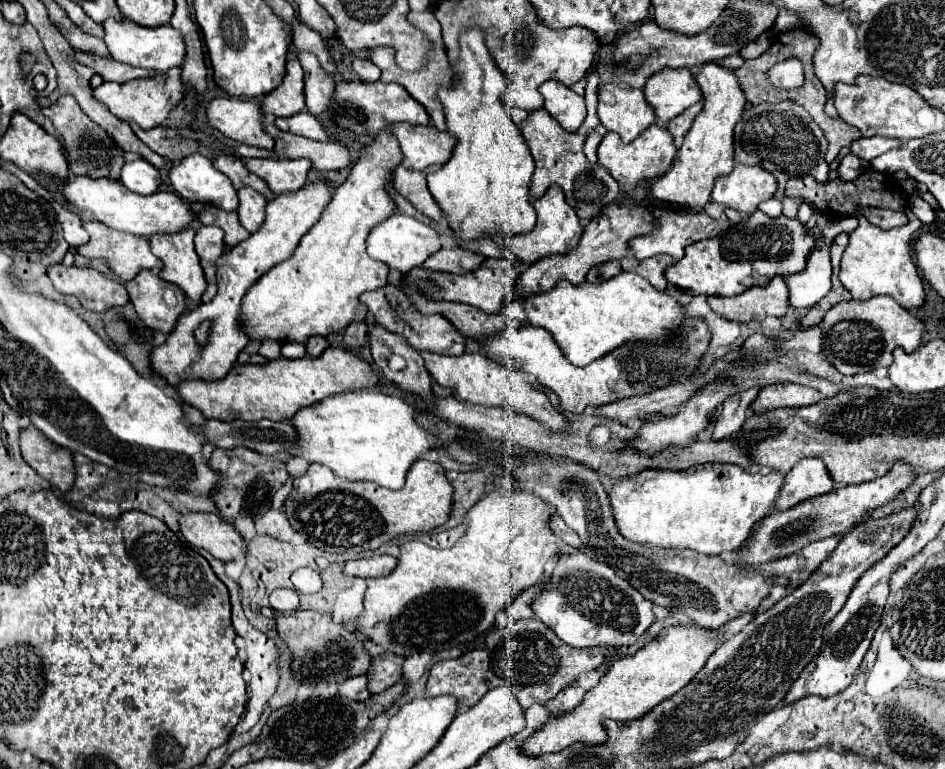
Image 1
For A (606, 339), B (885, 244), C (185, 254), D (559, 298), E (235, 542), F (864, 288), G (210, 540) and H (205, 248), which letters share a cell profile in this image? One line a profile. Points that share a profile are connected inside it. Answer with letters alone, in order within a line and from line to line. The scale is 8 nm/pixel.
A D
B F
C
E G
H

